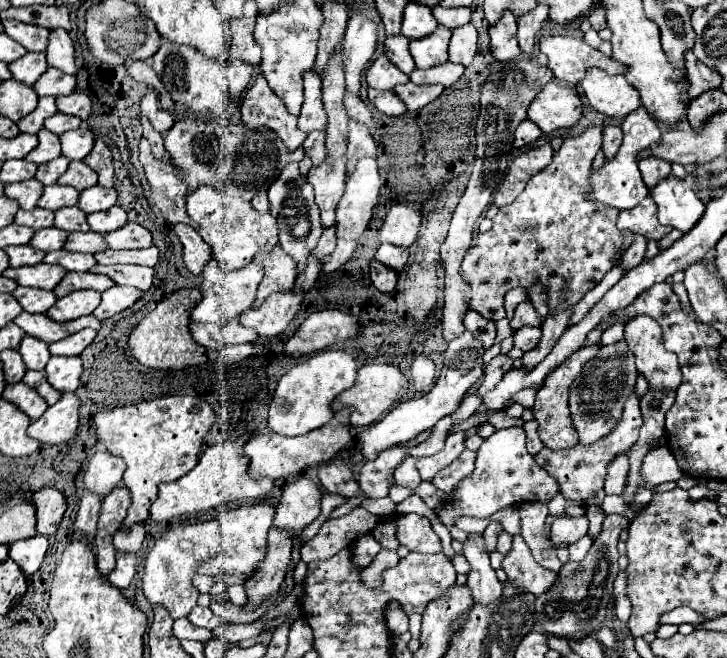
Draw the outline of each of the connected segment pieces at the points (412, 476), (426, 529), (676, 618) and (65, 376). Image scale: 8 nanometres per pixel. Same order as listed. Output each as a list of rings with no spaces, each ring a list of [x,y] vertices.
[[[406,457],[394,471],[394,479],[396,479],[396,485],[400,487],[410,487],[410,489],[416,489],[420,485],[420,473],[416,471],[416,459],[420,457]]]
[[[416,513],[400,515],[397,519],[397,528],[399,529],[399,533],[396,533],[398,542],[400,545],[408,546],[410,551],[417,553],[442,551],[440,539],[434,533],[428,517]]]
[[[678,607],[674,611],[668,611],[662,615],[660,623],[672,623],[672,625],[682,625],[682,623],[690,623],[692,627],[706,623],[708,619],[704,619],[704,615],[696,615],[692,609],[688,607]]]
[[[50,357],[44,373],[56,391],[76,391],[80,385],[82,361],[80,357]]]

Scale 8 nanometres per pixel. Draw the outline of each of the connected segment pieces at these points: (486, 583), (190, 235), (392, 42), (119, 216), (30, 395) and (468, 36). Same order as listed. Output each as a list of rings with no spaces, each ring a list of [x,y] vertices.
[[[468,533],[468,539],[462,543],[464,557],[470,563],[468,587],[472,589],[474,601],[488,605],[502,595],[502,585],[496,577],[496,571],[490,565],[490,557],[484,551],[482,533]]]
[[[174,225],[174,231],[176,231],[180,243],[184,245],[184,263],[186,263],[186,267],[194,275],[198,275],[204,269],[204,265],[210,261],[212,247],[208,247],[204,243],[204,239],[200,237],[200,233],[190,225]]]
[[[394,35],[394,37],[386,37],[384,41],[384,53],[386,57],[406,75],[410,75],[414,71],[414,59],[408,51],[408,39],[404,35]]]
[[[120,205],[110,207],[108,211],[100,211],[100,213],[90,213],[88,215],[88,225],[92,231],[96,233],[108,233],[108,231],[116,231],[120,227],[124,227],[126,223],[126,211]]]
[[[22,381],[20,383],[8,383],[4,387],[2,399],[18,405],[32,421],[40,419],[40,415],[44,415],[44,411],[48,409],[48,403],[32,387],[28,387]]]
[[[462,25],[452,31],[450,39],[450,61],[460,63],[460,65],[470,65],[472,57],[476,55],[476,41],[478,33],[474,25]]]

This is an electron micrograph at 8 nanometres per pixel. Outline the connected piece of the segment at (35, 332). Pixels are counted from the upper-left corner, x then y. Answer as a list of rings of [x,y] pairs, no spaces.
[[[22,311],[14,323],[18,327],[24,329],[26,335],[30,337],[36,337],[36,339],[42,339],[44,343],[54,343],[54,341],[60,341],[76,331],[82,331],[86,327],[92,327],[92,329],[100,329],[100,321],[94,319],[94,315],[88,315],[88,317],[82,317],[82,319],[72,319],[72,321],[64,321],[64,323],[56,323],[52,319],[48,319],[46,315],[32,315],[32,313],[26,313]]]

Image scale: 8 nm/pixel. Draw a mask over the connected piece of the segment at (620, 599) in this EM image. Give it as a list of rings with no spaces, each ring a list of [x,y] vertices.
[[[622,569],[614,581],[614,613],[620,621],[630,619],[630,599],[626,597],[626,571]]]

